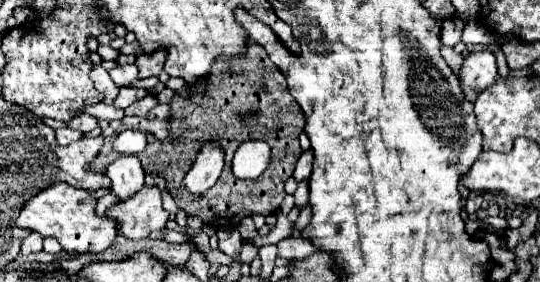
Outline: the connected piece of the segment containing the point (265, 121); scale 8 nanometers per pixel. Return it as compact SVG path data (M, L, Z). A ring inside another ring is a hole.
M252 39L246 45L244 57L232 57L232 59L216 59L209 77L208 91L198 93L198 103L194 101L196 91L188 89L178 93L170 105L172 105L172 117L168 119L168 131L170 135L160 141L154 139L154 135L148 135L148 147L144 153L140 153L142 167L152 173L162 173L166 177L166 187L174 201L184 209L186 215L198 215L206 225L212 225L214 229L228 225L238 225L242 217L260 213L270 215L280 209L280 203L286 195L284 183L292 175L296 161L302 153L298 135L304 129L304 111L300 111L300 105L296 99L292 99L288 91L288 83L282 75L282 71L270 63L266 51L254 43ZM218 137L230 139L230 143L222 143L226 149L226 167L216 181L214 189L210 189L204 195L192 195L184 191L182 179L186 171L190 169L202 141L216 139ZM244 139L262 139L272 147L272 161L270 167L260 175L258 179L238 179L232 173L232 155L238 149L238 143Z

